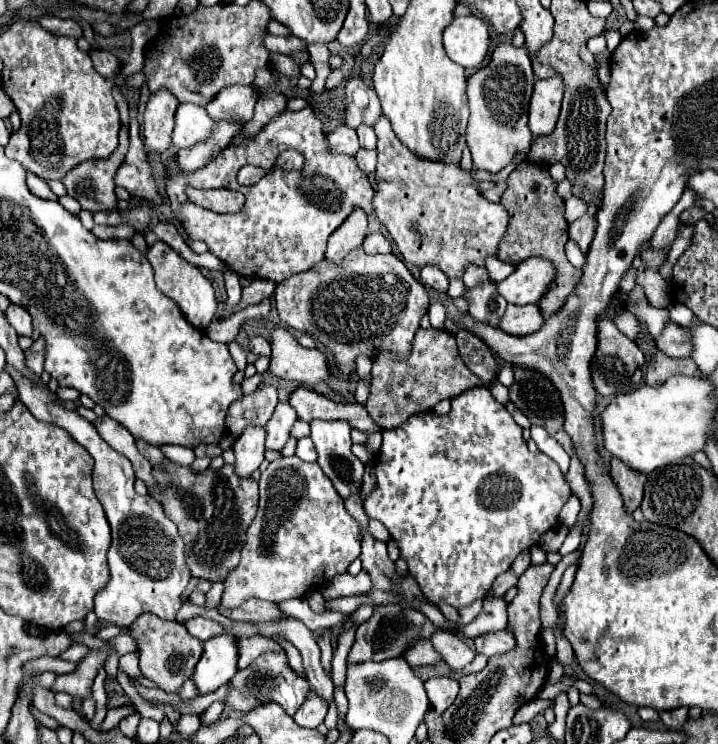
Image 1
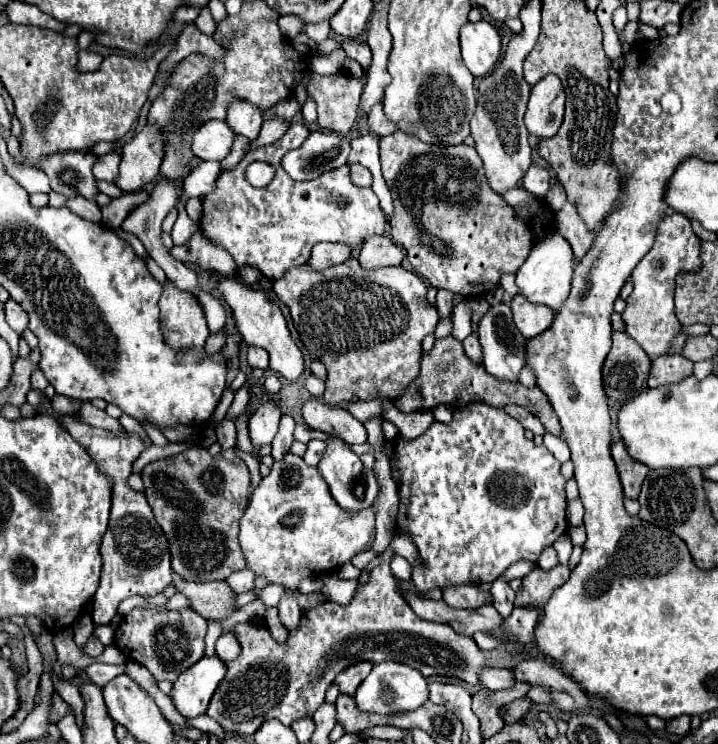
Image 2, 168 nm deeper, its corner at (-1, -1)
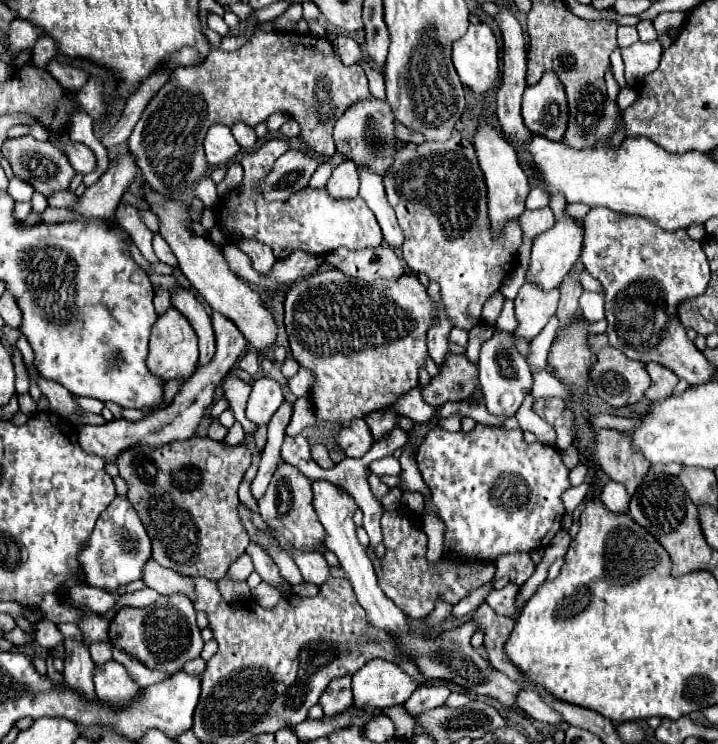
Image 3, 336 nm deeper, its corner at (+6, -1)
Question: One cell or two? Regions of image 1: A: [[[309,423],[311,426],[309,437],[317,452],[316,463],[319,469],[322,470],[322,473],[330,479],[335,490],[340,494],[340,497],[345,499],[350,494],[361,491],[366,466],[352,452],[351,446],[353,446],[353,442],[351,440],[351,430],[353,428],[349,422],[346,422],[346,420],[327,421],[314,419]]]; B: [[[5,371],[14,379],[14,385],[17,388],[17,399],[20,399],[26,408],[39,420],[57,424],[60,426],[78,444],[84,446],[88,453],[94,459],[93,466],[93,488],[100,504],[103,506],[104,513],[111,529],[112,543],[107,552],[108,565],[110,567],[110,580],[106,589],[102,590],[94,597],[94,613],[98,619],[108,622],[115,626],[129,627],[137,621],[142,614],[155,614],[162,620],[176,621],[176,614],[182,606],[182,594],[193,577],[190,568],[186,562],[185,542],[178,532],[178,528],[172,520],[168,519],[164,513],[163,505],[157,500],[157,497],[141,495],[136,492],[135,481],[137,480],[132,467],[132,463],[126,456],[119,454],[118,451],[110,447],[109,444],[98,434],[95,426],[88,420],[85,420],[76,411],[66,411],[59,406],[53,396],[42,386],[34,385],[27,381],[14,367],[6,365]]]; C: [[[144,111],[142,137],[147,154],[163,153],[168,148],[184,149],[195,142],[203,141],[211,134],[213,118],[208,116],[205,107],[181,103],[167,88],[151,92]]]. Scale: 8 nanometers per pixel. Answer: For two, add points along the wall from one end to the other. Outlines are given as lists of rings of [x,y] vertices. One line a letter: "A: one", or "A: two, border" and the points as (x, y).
A: one
B: one
C: two, border (180, 102), (173, 116), (174, 122), (170, 134), (170, 143), (172, 145)

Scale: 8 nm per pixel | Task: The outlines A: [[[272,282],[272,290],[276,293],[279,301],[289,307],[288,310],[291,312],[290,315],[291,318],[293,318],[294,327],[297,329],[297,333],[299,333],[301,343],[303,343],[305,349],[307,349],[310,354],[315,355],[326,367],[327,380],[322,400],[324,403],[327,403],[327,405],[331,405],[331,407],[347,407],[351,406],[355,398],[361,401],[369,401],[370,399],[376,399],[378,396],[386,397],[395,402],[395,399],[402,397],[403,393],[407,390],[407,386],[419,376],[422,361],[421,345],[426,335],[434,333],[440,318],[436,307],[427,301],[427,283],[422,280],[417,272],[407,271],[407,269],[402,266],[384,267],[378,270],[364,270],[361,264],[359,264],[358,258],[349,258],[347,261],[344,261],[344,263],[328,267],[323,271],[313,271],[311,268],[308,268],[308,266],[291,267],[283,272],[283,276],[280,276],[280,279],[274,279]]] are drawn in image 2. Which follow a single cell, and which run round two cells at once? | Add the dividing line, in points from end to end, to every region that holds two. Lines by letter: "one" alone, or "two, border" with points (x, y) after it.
A: one

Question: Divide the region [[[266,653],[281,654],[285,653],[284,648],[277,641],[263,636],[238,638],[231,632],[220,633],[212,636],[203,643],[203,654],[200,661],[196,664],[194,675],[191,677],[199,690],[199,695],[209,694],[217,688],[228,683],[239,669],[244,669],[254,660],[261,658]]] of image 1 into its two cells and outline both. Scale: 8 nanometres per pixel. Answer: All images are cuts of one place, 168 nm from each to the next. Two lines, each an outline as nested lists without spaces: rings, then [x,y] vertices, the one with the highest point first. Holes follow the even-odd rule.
[[[231,632],[212,636],[203,643],[203,654],[191,677],[199,695],[209,694],[228,683],[238,672],[238,640]]]
[[[261,635],[252,638],[237,637],[237,640],[239,649],[239,669],[244,669],[250,666],[250,664],[253,664],[254,660],[261,658],[261,656],[266,653],[285,653],[281,644],[278,644],[277,641],[274,641],[271,638],[266,638]]]

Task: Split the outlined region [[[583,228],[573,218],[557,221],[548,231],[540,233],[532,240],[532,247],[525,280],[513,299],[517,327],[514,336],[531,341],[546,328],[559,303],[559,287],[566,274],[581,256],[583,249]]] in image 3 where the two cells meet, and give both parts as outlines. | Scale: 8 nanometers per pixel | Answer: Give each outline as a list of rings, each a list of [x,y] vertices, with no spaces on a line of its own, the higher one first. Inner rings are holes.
[[[567,218],[557,221],[551,229],[534,237],[525,276],[527,283],[534,284],[545,292],[559,289],[565,275],[571,271],[572,266],[581,256],[583,236],[583,228],[579,227],[573,218]]]
[[[524,283],[513,299],[517,327],[514,336],[531,341],[546,328],[559,303],[559,289],[542,291],[534,284]]]

